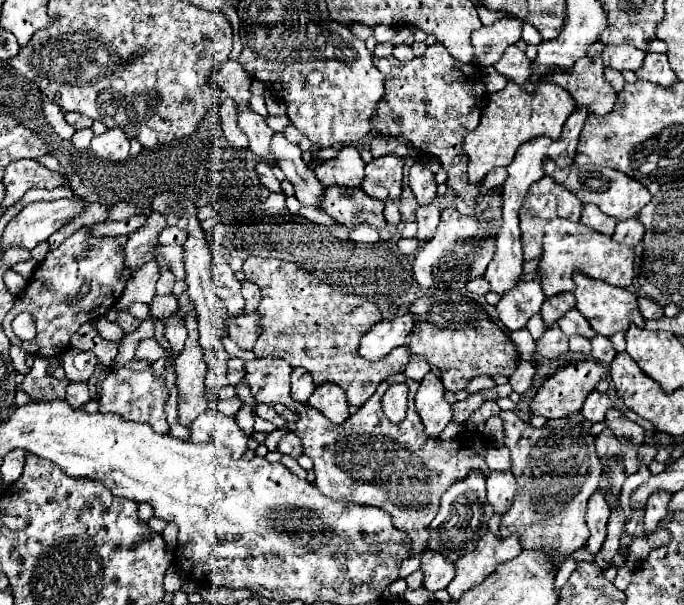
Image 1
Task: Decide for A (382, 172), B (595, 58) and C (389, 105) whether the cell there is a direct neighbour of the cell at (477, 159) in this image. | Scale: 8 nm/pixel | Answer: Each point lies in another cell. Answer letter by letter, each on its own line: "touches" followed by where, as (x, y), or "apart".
A: apart
B: touches (566, 90)
C: touches (463, 140)

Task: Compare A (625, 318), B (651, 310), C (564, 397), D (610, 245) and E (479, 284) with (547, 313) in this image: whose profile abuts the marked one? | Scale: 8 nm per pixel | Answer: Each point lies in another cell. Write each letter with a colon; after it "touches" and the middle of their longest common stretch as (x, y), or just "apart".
A: touches (574, 298)
B: apart
C: apart
D: touches (558, 293)
E: apart

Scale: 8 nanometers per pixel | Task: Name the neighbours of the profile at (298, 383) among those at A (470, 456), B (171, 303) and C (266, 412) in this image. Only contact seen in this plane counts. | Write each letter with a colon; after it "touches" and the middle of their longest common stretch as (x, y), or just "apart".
A: touches (290, 389)
B: apart
C: apart

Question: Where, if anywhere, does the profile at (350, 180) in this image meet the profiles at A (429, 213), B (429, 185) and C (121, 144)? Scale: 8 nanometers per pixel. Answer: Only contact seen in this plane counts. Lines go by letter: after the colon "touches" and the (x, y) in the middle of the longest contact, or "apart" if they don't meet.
A: apart
B: apart
C: apart

